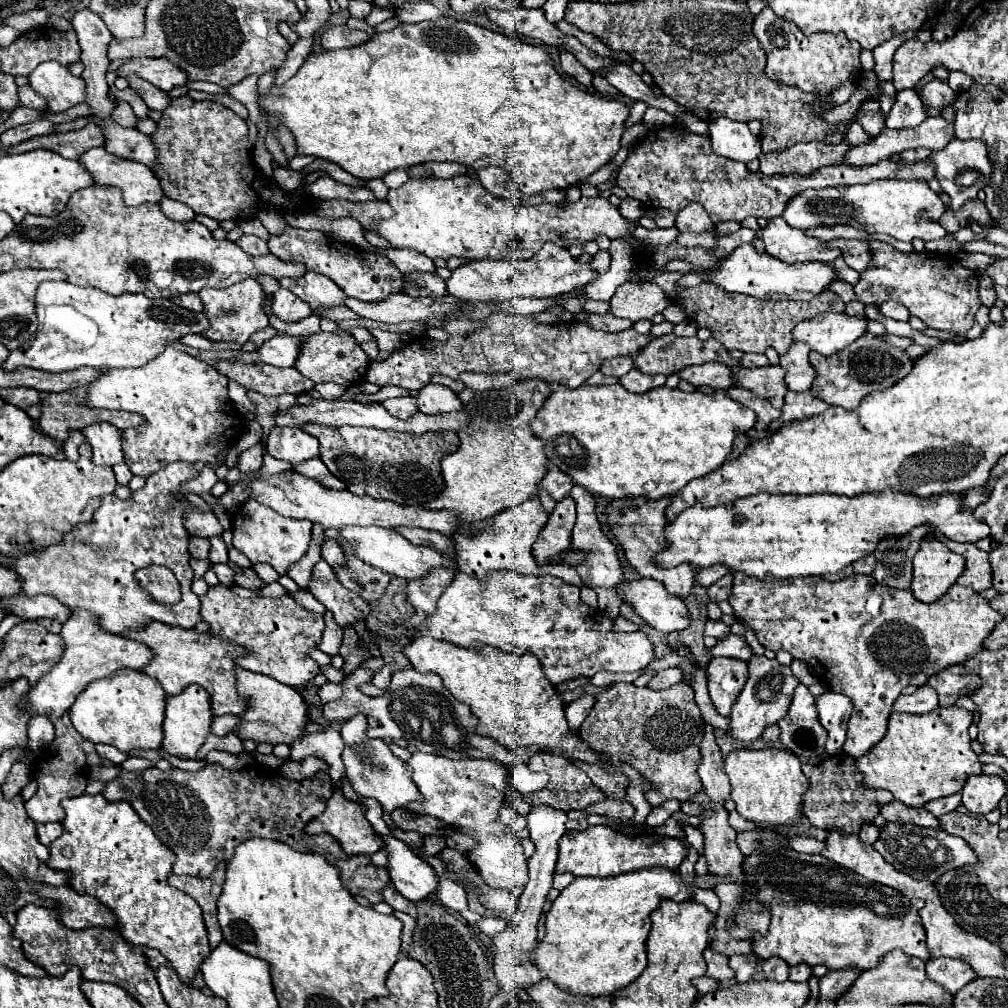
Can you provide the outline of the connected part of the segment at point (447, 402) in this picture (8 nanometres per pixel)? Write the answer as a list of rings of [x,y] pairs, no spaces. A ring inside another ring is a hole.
[[[427,384],[419,390],[417,406],[423,414],[447,414],[463,408],[459,396],[453,390],[437,384]]]

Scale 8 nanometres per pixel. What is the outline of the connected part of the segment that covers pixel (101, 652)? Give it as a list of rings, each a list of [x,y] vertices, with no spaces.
[[[71,610],[71,618],[63,624],[63,630],[61,630],[61,638],[65,642],[65,652],[63,652],[59,664],[53,666],[53,670],[49,674],[45,674],[29,690],[29,694],[23,696],[23,700],[29,704],[33,714],[61,716],[63,712],[67,712],[71,708],[75,698],[93,680],[105,678],[123,668],[141,670],[143,666],[147,666],[147,662],[151,662],[151,658],[153,658],[151,648],[147,648],[135,640],[111,634],[111,632],[103,630],[97,622],[99,622],[99,618],[95,618],[95,614],[91,614],[89,610]]]

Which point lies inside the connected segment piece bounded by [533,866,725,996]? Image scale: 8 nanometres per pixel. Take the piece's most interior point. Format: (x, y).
(596, 929)

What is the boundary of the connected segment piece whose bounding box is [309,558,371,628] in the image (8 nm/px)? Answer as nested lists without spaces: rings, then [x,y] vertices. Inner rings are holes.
[[[323,558],[313,568],[309,590],[327,610],[335,614],[333,618],[339,624],[339,628],[355,626],[357,622],[367,620],[367,616],[371,614],[371,606],[357,594],[351,594],[351,590],[343,588],[337,582],[331,566]]]

